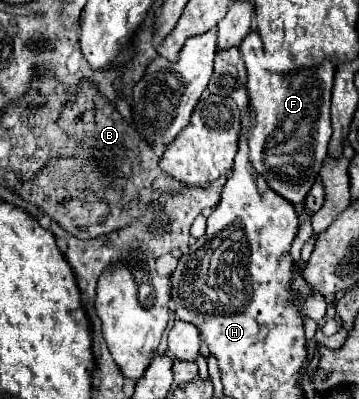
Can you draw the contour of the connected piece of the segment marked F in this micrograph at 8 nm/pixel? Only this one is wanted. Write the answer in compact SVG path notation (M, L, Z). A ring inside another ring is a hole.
M249 33L241 43L241 53L247 65L247 95L249 111L255 115L255 127L249 129L249 161L255 171L265 177L267 185L299 209L319 177L319 169L327 157L327 145L331 139L331 87L333 87L333 63L325 61L315 71L303 71L297 75L279 75L257 67L251 47L261 45L257 33Z

